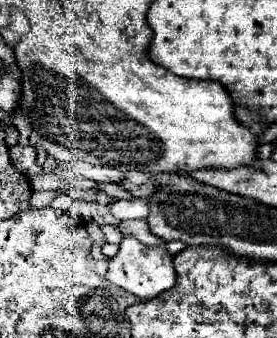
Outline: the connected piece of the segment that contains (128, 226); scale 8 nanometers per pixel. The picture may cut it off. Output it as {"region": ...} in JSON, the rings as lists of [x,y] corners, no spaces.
{"region":[[[134,219],[134,221],[122,221],[120,223],[120,231],[124,237],[132,235],[144,243],[150,243],[150,245],[162,245],[160,239],[152,239],[152,235],[148,235],[148,225],[146,225],[146,219]]]}

